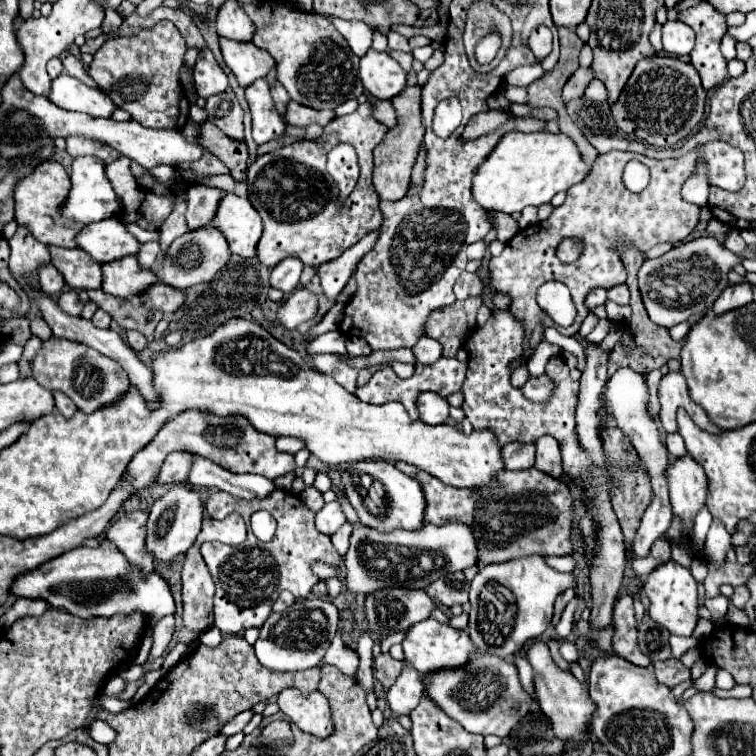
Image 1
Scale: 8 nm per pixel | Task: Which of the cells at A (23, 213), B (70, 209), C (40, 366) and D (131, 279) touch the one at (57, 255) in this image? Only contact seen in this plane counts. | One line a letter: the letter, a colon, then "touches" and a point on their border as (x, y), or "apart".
A: touches (61, 246)
B: apart
C: apart
D: touches (101, 275)

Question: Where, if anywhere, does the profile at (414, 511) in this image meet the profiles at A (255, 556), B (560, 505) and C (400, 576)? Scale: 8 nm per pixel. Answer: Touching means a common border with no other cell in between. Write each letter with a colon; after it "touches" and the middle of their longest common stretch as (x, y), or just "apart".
A: apart
B: touches (420, 487)
C: touches (393, 530)

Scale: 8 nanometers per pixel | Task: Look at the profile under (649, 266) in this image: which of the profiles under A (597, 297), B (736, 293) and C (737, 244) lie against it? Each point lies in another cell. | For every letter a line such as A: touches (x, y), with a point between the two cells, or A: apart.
A: apart
B: touches (717, 298)
C: touches (730, 250)

